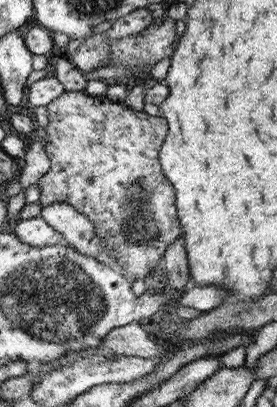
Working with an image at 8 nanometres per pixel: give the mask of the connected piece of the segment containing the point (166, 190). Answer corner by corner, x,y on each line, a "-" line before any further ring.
66,91
60,95
56,100
47,105
49,115
49,124
46,128
49,141
47,142
45,153
51,163
50,170
47,171
39,179
40,197
39,203
42,207
48,207
53,203
68,203
77,209
80,213
86,214
88,219
95,223
95,234
100,236
107,245
109,255
115,257
118,264
130,281
144,279
150,271
153,271
159,265
165,251
168,250
170,245
176,242
177,237
180,235
180,224
178,223
178,216
176,215
176,206
174,205
174,190
175,187
169,182
168,177
165,175
164,169
161,167
160,154
163,142
169,133
168,120
159,116
152,116
144,111
134,111
124,104
124,102
112,102
106,96
93,97
85,91

